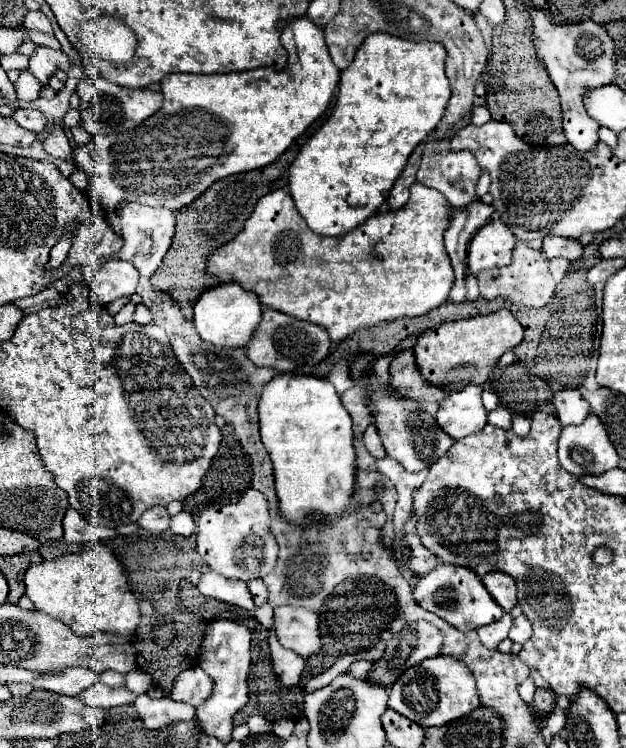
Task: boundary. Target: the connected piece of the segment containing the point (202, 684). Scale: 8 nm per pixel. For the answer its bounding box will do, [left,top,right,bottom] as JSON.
[171,665,215,708]

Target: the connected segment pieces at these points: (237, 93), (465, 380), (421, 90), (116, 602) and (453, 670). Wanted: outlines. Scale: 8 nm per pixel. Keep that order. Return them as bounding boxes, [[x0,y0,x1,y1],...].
[[75,16,339,210],[415,308,523,392],[289,32,451,236],[25,548,139,636],[389,656,479,728]]

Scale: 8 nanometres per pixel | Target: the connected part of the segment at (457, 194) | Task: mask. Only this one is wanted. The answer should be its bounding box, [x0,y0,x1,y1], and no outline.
[417,135,481,208]

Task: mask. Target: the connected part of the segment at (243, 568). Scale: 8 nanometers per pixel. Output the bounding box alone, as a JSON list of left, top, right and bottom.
[195,490,277,580]

